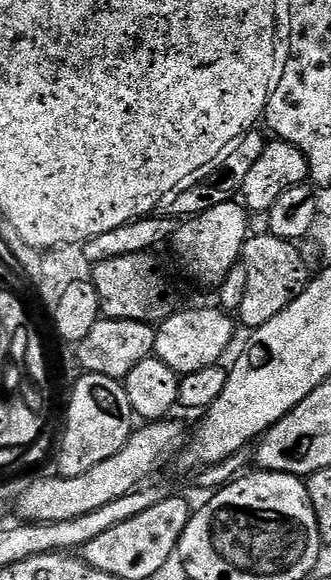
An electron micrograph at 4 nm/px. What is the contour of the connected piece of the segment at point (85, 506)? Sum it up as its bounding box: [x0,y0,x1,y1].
[18,418,183,524]

